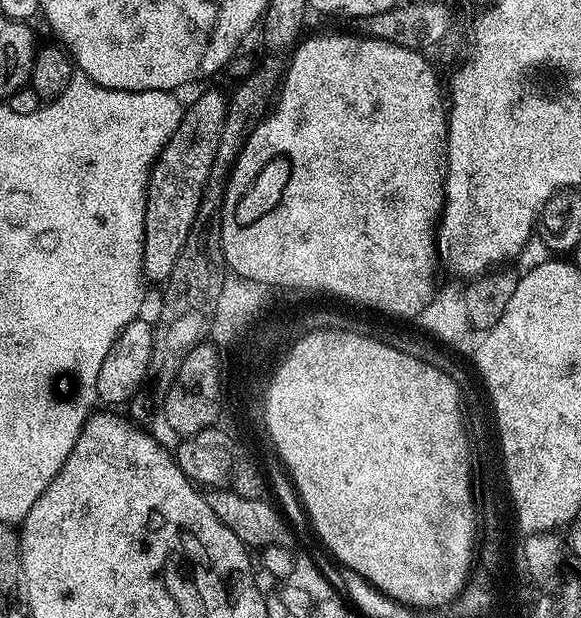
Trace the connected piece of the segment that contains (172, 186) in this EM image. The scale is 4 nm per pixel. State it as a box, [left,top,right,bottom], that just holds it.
[144,88,227,281]

